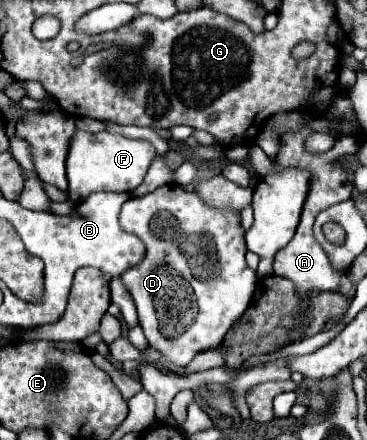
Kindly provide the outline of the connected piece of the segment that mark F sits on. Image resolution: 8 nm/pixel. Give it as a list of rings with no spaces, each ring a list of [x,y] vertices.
[[[78,130],[70,144],[70,152],[66,160],[70,200],[80,202],[84,196],[98,190],[132,192],[136,186],[142,184],[154,158],[156,158],[156,150],[148,140],[134,140],[110,132],[90,134]]]

